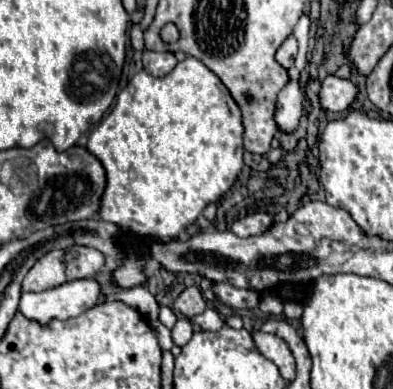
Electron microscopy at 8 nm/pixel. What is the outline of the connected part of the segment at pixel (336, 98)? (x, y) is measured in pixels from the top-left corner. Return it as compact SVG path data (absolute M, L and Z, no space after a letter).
M327 75L321 83L319 101L321 101L321 107L327 111L345 111L351 107L357 93L359 93L359 87L353 81Z

